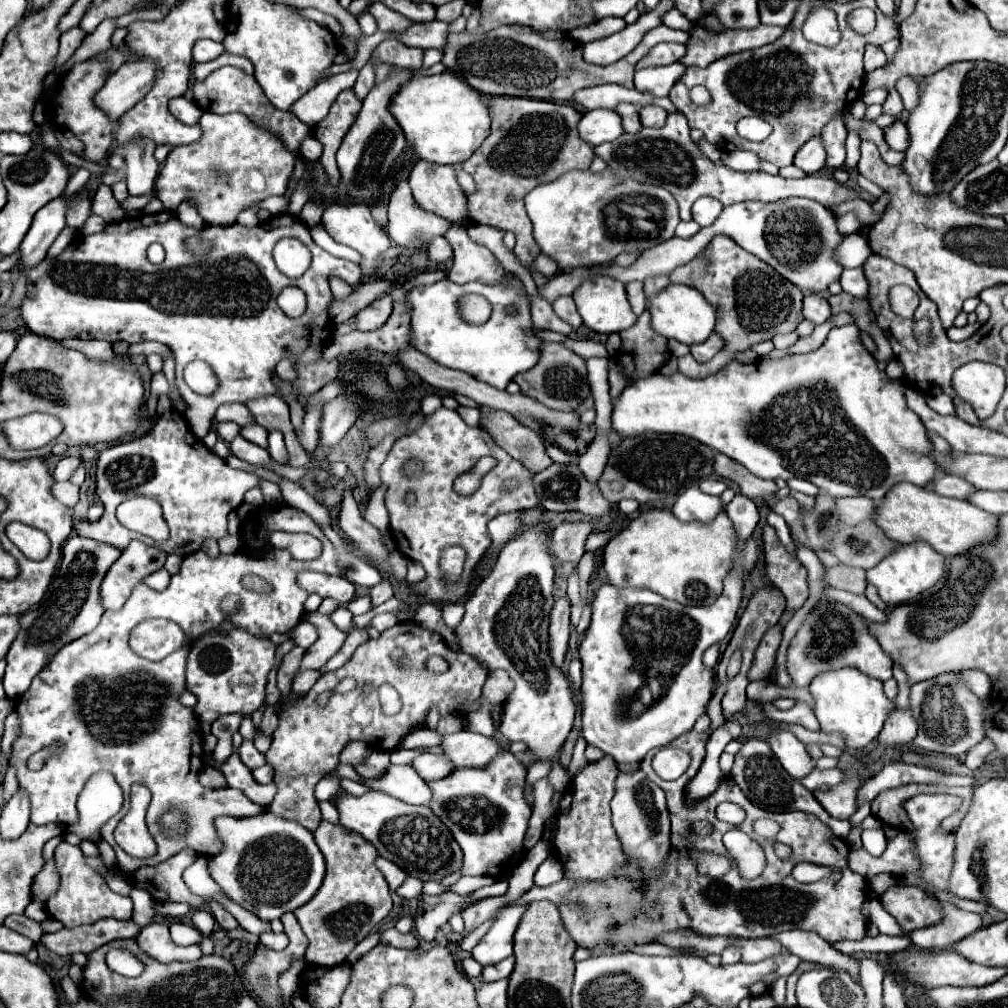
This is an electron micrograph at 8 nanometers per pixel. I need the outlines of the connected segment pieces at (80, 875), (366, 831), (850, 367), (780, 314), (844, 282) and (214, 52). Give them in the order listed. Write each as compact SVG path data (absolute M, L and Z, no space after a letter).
M62 841L56 847L54 861L56 861L56 871L60 875L60 885L46 901L46 909L52 919L56 919L64 927L72 929L72 927L78 927L84 923L94 923L94 921L106 919L106 917L122 919L122 921L132 917L132 899L114 893L102 879L102 875L86 865L86 859L84 859L80 847L74 847L74 845Z
M344 791L334 799L334 805L340 815L340 825L362 835L378 849L380 857L396 863L412 877L422 881L442 881L442 877L458 871L462 865L462 851L458 843L428 807L408 805L382 791L366 791L360 797Z
M855 323L844 325L842 327L834 327L826 341L822 343L820 349L806 353L806 355L788 355L782 357L778 361L768 361L762 359L758 363L752 365L744 365L738 361L728 363L726 367L722 367L718 373L712 373L704 379L692 379L686 377L682 373L674 373L674 375L664 375L664 373L652 373L648 377L636 379L632 383L626 385L626 389L620 393L618 399L612 401L612 431L618 433L620 437L632 437L632 435L640 435L646 431L654 431L654 433L676 433L676 435L686 435L692 437L708 447L712 447L718 453L728 455L730 459L742 463L748 471L752 471L754 475L762 477L762 479L792 479L792 477L802 477L810 483L814 483L820 491L832 495L832 497L848 497L848 495L866 495L870 499L880 501L884 497L884 493L900 481L910 481L914 485L926 487L938 473L936 463L928 457L930 451L930 441L926 437L926 427L920 423L920 417L908 409L906 401L904 401L904 389L906 383L898 381L898 379L890 379L886 373L882 373L878 369L876 359L866 351L866 347L862 345L860 339L860 329Z
M718 235L712 239L712 243L690 263L674 269L670 273L670 283L682 283L688 287L694 287L704 295L706 301L716 309L716 327L714 333L724 337L724 351L726 353L736 353L736 351L746 351L750 345L756 345L760 341L772 339L778 333L788 333L798 327L798 323L804 319L802 317L802 291L784 279L776 269L772 269L768 263L760 261L752 253L744 251L738 247L730 237Z
M860 267L858 269L844 269L839 280L843 291L846 293L852 293L858 298L868 295L868 281Z
M200 39L194 45L194 61L196 63L204 63L204 61L212 61L214 57L218 57L224 51L222 43L210 41L210 39Z

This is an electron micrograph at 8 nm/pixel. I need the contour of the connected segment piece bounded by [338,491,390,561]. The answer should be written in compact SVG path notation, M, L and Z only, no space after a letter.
M346 491L340 503L340 515L338 515L338 529L348 535L348 539L362 545L362 549L376 561L382 561L390 555L390 551L384 547L380 531L364 521L360 515L358 503L352 495L352 491Z

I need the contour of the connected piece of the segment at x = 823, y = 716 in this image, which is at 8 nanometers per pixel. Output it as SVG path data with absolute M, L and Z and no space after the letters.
M852 667L820 673L812 679L808 689L814 699L814 715L820 723L820 731L844 735L846 747L854 747L854 749L866 747L872 739L878 737L886 721L886 715L894 705L884 697L882 681L872 679Z

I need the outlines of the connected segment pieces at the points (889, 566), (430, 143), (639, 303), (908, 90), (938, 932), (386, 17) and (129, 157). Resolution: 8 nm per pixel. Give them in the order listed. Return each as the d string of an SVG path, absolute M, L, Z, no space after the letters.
M912 543L912 545L898 545L884 561L880 561L876 567L866 571L866 581L876 585L882 601L890 607L902 605L906 601L912 601L916 595L928 591L934 587L946 573L946 559L944 555L936 553L928 543Z
M452 71L432 77L412 77L392 95L388 109L404 129L404 137L414 155L438 165L464 163L490 133L486 97L482 101L482 95Z
M632 281L626 285L626 293L628 293L628 301L632 305L632 311L636 315L644 313L646 309L646 297L644 297L644 291L642 291L642 283L640 281Z
M905 76L898 80L896 89L899 92L904 108L910 112L918 105L918 84L912 78Z
M942 901L944 917L940 923L924 929L916 929L909 933L912 943L924 949L946 949L962 937L974 933L982 927L982 917L976 913L968 913L958 909L956 905Z
M374 3L372 7L368 7L368 13L376 19L378 29L386 31L386 33L402 33L412 25L412 21L408 21L400 13L388 9L384 3Z
M142 139L124 145L124 171L130 195L148 195L154 191L154 181L158 175L158 163L152 155L154 147L154 143Z

